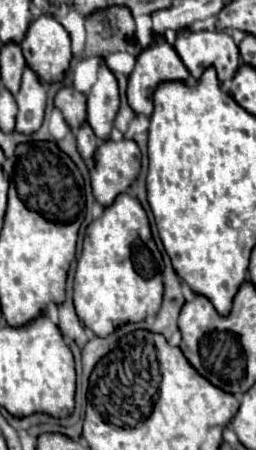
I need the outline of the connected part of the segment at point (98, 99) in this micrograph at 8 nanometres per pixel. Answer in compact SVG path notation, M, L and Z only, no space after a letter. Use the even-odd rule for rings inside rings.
M100 58L98 80L88 94L88 112L86 112L86 122L92 126L94 134L100 140L110 138L110 130L112 130L118 106L120 106L120 96L118 96L116 76Z

